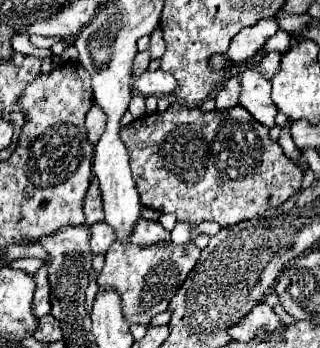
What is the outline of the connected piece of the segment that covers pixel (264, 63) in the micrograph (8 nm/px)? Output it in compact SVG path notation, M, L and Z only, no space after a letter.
M270 51L270 53L266 53L266 57L260 61L258 69L264 73L264 77L272 79L272 77L280 71L280 59L282 59L282 53Z

